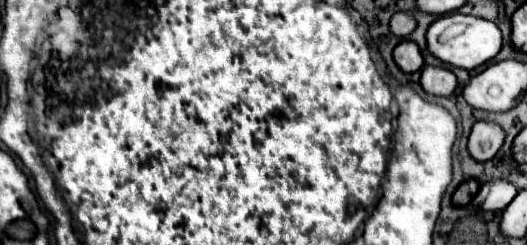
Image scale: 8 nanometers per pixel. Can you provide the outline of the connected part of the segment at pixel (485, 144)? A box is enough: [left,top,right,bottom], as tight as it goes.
[467,119,505,161]

